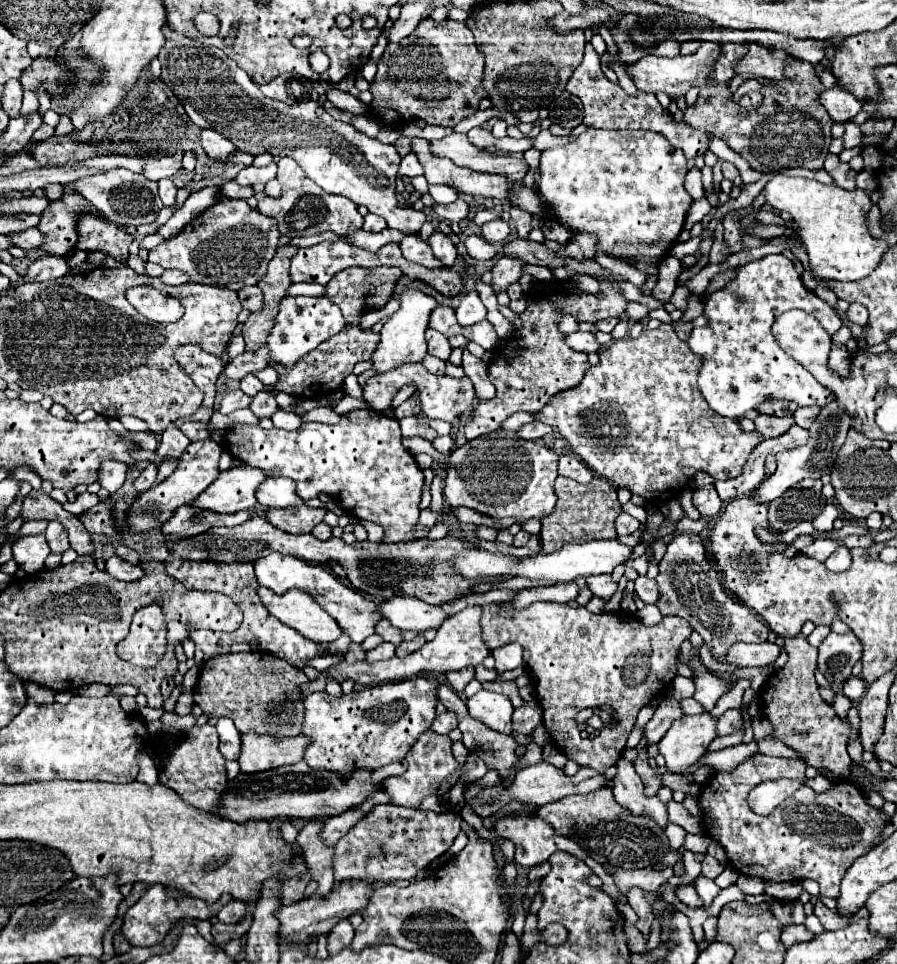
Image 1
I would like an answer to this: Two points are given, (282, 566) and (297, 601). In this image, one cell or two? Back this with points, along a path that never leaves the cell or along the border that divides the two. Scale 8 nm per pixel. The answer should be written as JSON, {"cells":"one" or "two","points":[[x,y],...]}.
{"cells":"two","points":[[261,586],[271,589],[271,592],[278,595],[283,595],[289,592],[290,589],[303,589],[303,592],[310,593],[324,610]]}

